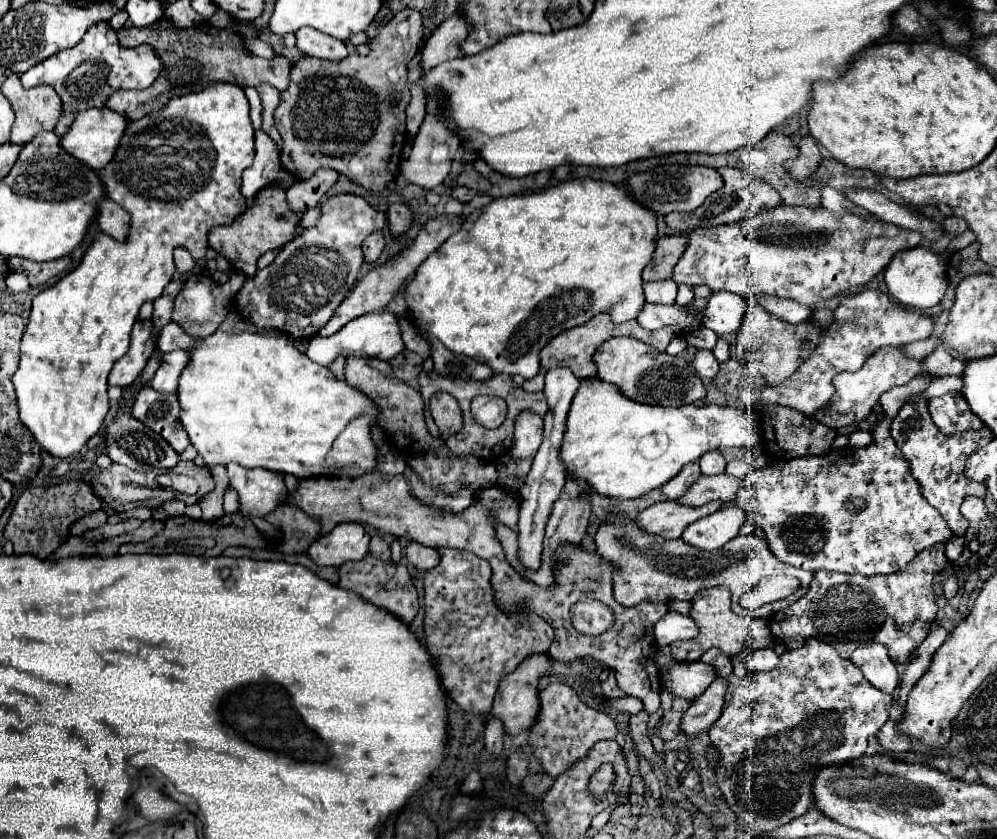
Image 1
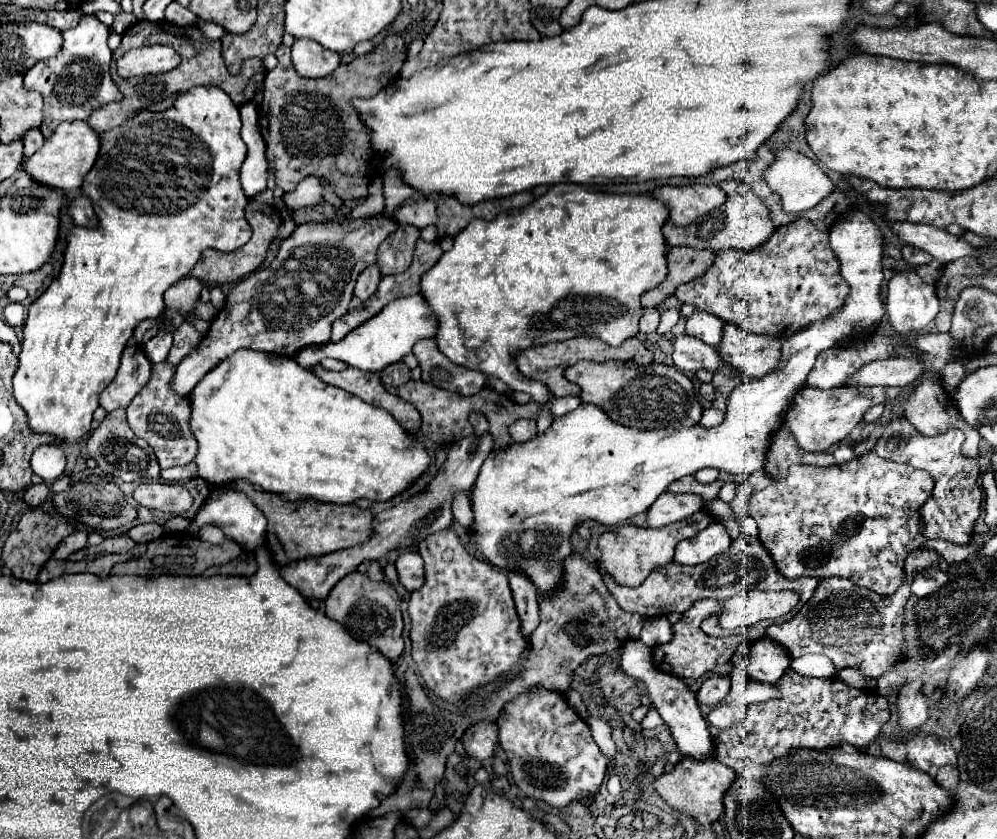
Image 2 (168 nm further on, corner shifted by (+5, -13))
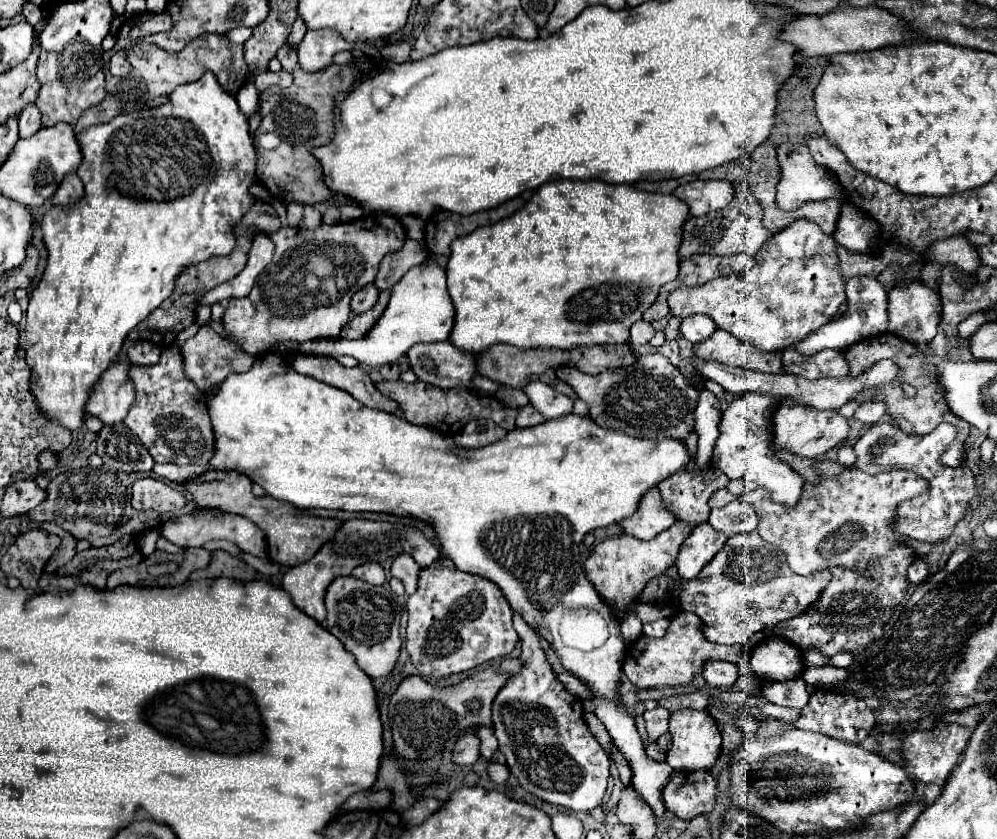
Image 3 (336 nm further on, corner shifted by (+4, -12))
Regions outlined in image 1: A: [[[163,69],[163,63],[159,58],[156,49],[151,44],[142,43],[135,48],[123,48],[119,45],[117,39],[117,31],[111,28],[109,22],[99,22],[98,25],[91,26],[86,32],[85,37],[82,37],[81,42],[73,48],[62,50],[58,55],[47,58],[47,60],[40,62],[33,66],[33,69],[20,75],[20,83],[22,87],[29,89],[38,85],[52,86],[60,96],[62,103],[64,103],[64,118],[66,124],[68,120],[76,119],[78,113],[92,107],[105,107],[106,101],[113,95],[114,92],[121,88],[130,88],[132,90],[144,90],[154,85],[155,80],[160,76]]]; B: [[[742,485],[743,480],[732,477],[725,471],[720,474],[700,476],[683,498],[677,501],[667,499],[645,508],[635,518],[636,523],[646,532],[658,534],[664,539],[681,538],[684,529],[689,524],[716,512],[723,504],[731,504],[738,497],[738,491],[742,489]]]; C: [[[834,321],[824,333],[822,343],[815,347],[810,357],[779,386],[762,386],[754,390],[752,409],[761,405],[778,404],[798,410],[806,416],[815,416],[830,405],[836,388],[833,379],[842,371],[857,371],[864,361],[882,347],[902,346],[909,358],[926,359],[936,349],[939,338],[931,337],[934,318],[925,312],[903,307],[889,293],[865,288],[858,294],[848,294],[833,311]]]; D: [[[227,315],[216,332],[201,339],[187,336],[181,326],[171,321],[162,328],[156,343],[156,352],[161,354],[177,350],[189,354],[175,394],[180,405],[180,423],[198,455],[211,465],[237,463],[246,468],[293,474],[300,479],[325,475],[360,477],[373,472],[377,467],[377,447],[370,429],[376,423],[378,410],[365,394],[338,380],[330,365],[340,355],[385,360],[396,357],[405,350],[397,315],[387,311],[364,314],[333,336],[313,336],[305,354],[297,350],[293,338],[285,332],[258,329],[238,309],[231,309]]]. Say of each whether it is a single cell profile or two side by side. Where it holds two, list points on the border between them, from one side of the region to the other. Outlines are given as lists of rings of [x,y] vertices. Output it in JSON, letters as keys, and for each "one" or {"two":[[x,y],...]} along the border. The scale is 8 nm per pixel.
{"A":"one","B":{"two":[[677,501],[694,506],[716,499],[723,503]]},"C":{"two":[[930,337],[911,341],[903,346]]},"D":{"two":[[305,355],[312,361],[329,367]]}}

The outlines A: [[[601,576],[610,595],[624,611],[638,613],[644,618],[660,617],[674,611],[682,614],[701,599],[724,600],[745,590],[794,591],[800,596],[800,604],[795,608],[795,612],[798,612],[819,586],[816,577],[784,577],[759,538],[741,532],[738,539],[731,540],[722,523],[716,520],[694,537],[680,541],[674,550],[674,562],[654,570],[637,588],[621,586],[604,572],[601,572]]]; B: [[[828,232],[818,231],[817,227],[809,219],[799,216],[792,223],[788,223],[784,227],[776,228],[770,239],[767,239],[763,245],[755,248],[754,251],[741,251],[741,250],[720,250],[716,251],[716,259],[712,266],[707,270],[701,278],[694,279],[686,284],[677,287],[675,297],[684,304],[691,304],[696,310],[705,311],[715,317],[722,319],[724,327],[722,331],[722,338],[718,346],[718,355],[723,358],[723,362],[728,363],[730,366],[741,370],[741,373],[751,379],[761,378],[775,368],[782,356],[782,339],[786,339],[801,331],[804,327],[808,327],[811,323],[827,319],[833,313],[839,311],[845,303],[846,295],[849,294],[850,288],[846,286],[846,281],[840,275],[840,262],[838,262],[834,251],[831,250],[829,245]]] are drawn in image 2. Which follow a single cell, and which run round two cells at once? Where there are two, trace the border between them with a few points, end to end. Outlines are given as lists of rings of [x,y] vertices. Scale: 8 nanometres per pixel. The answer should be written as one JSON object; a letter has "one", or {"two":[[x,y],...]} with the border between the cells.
{"A":{"two":[[732,540],[728,547],[705,562],[692,565],[674,562]]},"B":{"two":[[724,324],[731,323],[751,334],[770,334],[781,340]]}}

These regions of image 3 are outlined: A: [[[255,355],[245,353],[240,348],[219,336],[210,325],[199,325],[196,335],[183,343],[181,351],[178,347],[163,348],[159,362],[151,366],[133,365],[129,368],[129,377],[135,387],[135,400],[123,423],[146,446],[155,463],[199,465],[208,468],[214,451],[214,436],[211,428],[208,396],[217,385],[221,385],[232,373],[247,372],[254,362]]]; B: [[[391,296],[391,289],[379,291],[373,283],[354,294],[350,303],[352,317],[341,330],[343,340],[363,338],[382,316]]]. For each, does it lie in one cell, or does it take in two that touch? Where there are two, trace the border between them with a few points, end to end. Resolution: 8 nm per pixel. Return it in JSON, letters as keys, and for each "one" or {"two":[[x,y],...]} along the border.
{"A":{"two":[[181,351],[182,368],[185,375],[207,394]]},"B":{"two":[[380,291],[378,298],[368,309],[352,315]]}}

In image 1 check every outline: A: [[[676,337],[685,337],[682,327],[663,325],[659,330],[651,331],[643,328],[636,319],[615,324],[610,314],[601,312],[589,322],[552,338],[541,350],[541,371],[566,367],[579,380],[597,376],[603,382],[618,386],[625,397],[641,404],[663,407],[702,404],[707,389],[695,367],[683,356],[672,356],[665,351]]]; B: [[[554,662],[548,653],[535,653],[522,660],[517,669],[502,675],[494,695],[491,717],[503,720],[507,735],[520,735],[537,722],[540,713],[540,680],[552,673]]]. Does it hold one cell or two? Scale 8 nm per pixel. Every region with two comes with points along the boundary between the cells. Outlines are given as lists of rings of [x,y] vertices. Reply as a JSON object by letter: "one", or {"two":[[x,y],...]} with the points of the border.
{"A":{"two":[[665,351],[658,350],[648,343],[630,336],[610,337],[593,354],[597,375]]},"B":"one"}

